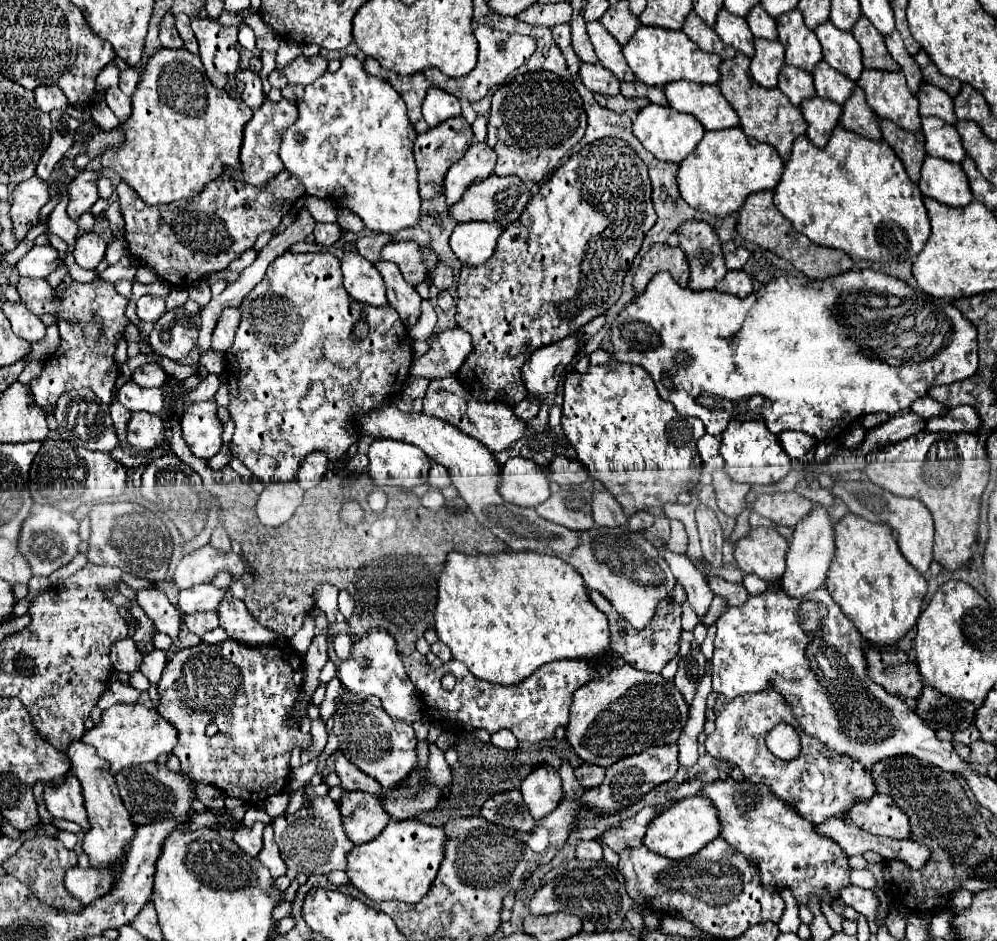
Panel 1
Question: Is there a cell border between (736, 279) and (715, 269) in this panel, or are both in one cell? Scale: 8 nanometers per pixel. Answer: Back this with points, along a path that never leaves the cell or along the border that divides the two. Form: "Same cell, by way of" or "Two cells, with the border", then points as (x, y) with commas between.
Two cells, with the border (715, 289), (717, 282), (719, 282), (719, 280), (722, 280), (728, 271)

